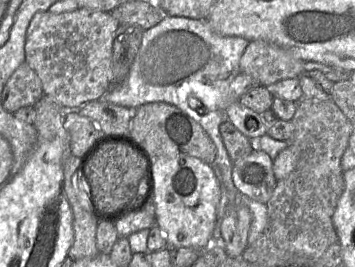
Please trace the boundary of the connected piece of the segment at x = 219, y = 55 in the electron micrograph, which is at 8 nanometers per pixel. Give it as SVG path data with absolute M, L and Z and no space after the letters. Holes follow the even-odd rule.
M166 16L157 25L143 32L139 51L124 81L111 87L99 100L95 100L107 101L130 109L136 109L146 103L165 102L185 112L207 132L216 146L216 158L211 166L221 191L215 227L209 240L210 249L225 249L221 224L229 205L246 205L251 211L252 223L248 245L253 244L268 225L266 204L245 196L234 185L233 163L219 130L221 123L226 119L227 108L235 102L230 91L230 84L241 73L240 59L249 42L242 37L217 34L206 19ZM191 95L201 101L200 108L193 108L189 105Z

